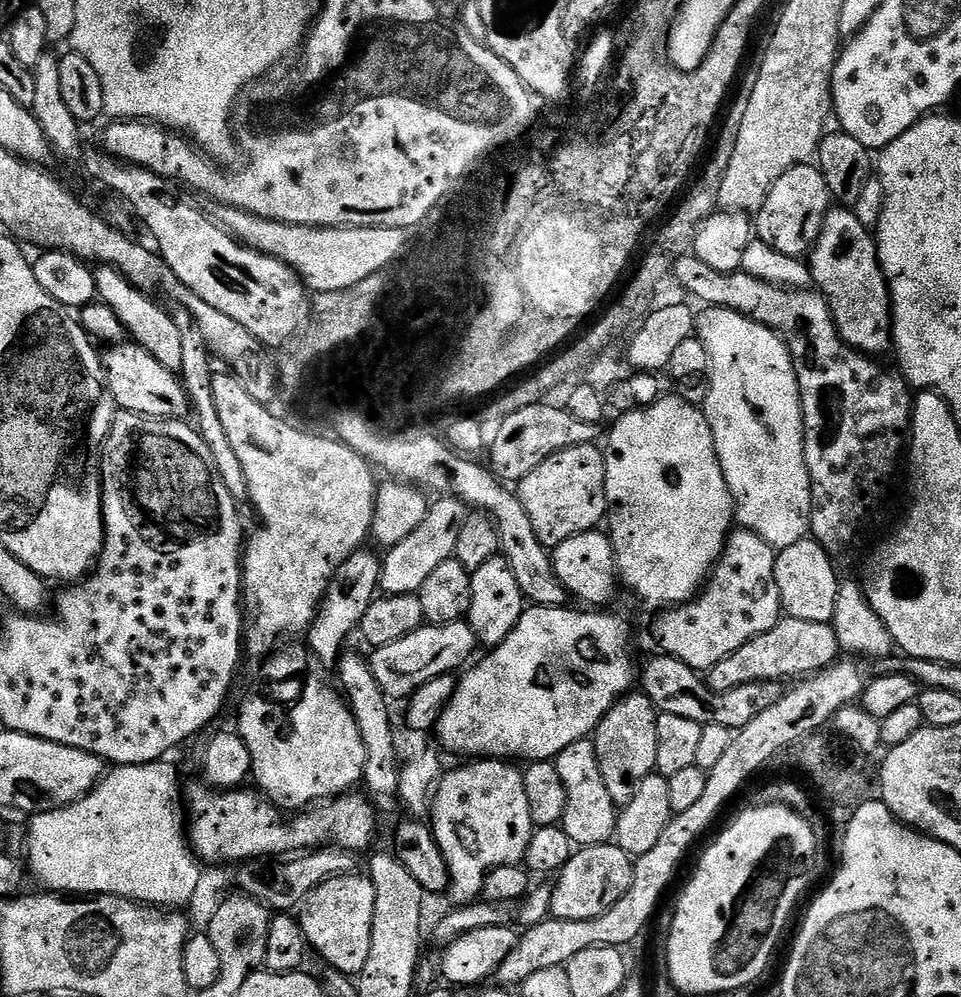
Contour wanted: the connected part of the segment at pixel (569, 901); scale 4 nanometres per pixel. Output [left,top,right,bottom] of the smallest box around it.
[551,842,634,922]

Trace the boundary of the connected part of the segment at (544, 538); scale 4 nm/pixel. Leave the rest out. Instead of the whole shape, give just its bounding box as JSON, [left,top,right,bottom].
[518,444,608,550]

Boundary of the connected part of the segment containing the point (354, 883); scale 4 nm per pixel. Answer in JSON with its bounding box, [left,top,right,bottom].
[298,874,374,977]

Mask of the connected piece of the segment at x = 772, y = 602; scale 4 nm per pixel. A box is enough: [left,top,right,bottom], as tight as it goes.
[652,527,782,674]

